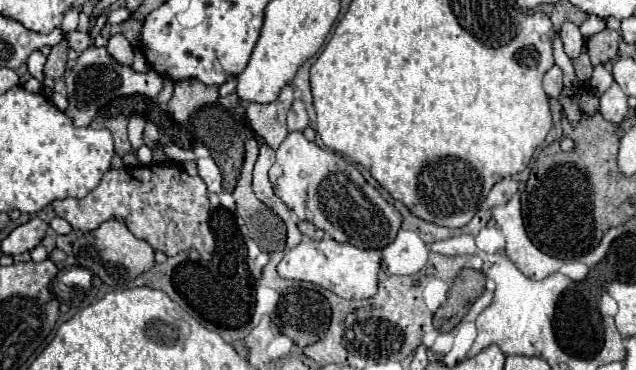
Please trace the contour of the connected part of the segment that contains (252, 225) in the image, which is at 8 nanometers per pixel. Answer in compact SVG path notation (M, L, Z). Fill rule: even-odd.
M250 137L246 141L246 151L244 151L244 167L242 167L242 173L240 173L240 179L238 179L238 185L234 189L234 200L236 206L236 217L240 217L244 223L242 226L238 226L243 240L248 238L260 248L261 252L276 253L276 251L284 251L284 245L286 245L286 225L282 223L282 219L272 211L268 209L252 191L252 167L258 159L258 141L254 137Z

